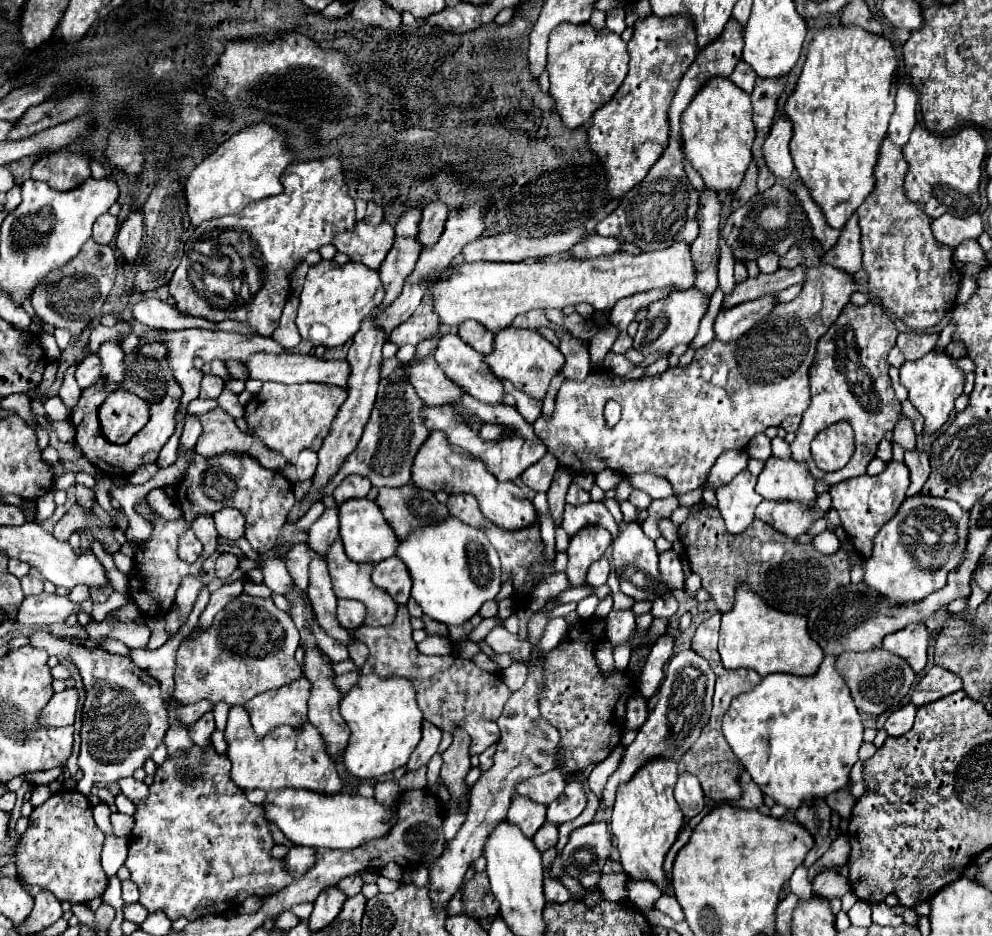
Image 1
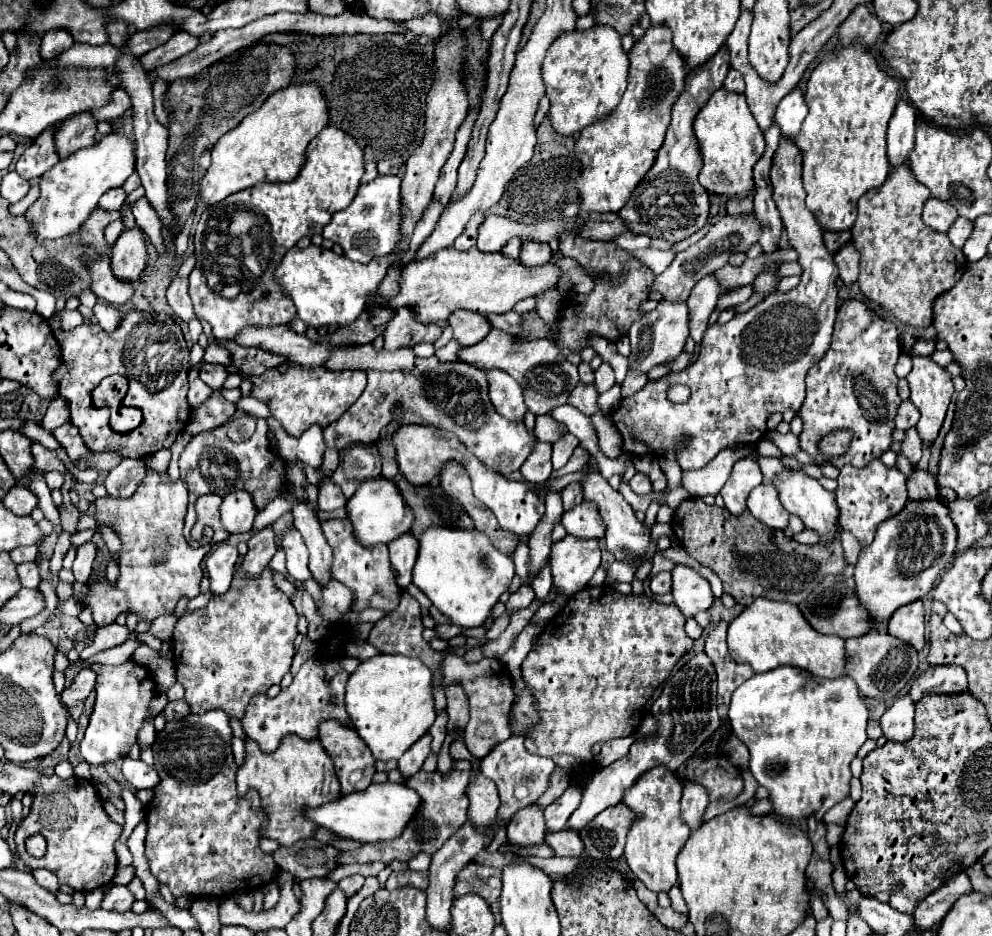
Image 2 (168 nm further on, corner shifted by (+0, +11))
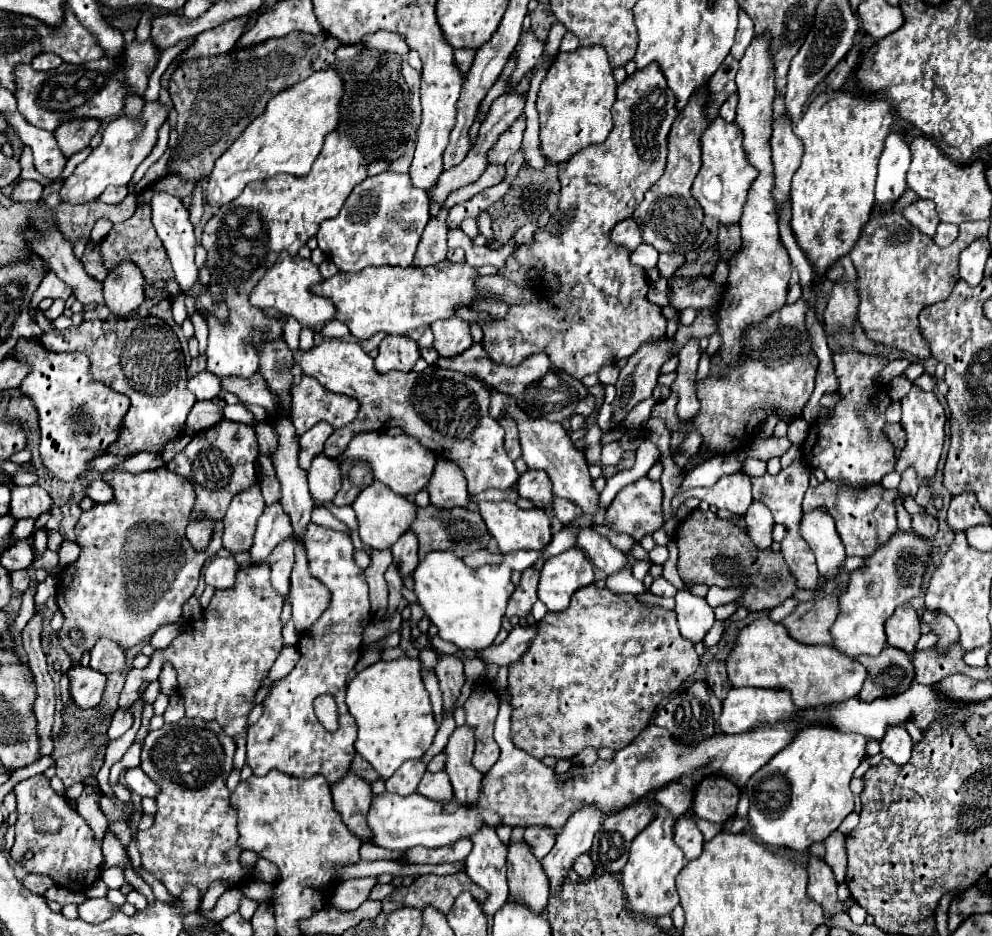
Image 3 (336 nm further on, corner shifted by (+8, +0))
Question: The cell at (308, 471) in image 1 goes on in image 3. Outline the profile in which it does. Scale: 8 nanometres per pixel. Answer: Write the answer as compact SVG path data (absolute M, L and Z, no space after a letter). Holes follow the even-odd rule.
M320 421L300 437L300 467L302 469L308 469L312 463L312 457L322 453L324 441L330 437L332 431L334 431L332 425Z

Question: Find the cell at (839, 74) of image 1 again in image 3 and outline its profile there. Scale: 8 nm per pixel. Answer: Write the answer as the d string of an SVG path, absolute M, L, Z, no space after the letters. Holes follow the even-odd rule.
M822 93L818 95L810 105L808 109L804 111L802 119L794 125L794 133L802 139L804 143L804 157L802 157L802 165L798 167L798 171L794 173L792 177L792 189L790 189L790 197L792 197L792 231L794 231L794 237L800 245L800 249L804 251L804 255L810 259L814 271L820 275L820 277L826 277L826 271L844 255L848 255L852 251L852 247L856 245L856 241L860 239L860 231L864 229L872 209L874 209L874 181L876 181L876 167L878 167L878 159L880 159L880 153L884 149L884 141L890 133L890 125L892 125L892 115L890 115L890 107L888 107L888 101L882 101L882 99L862 99L862 97L852 97L848 93L834 93L832 97L828 97L828 93Z

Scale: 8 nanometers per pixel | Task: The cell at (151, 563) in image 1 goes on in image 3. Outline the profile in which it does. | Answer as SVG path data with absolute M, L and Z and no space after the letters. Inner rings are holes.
M160 467L156 471L106 471L102 481L114 489L114 499L110 503L98 503L90 511L82 513L76 523L76 543L80 545L80 557L70 567L60 569L58 573L58 607L64 615L64 625L58 631L60 643L70 655L70 661L80 661L84 651L90 651L100 637L112 639L124 651L152 637L158 627L176 623L182 615L182 605L194 595L194 589L200 579L202 565L210 555L216 555L222 549L222 525L214 527L208 549L194 551L186 539L186 525L196 501L194 487L188 479ZM70 629L82 629L82 645L74 645L70 639Z

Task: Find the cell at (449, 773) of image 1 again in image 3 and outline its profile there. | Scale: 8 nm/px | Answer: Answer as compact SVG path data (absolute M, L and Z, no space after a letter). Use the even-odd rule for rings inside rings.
M438 655L436 677L440 681L440 691L444 695L444 709L448 711L450 705L456 703L460 689L464 685L464 663L458 655Z

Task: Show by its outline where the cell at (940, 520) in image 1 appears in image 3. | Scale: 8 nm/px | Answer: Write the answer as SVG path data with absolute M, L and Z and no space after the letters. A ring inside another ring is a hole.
M898 531L884 547L866 559L864 567L852 571L848 591L840 597L840 613L830 629L834 647L852 659L858 659L860 655L880 655L880 649L886 647L884 621L896 607L908 603L920 593L928 559L930 541L916 537L912 531Z

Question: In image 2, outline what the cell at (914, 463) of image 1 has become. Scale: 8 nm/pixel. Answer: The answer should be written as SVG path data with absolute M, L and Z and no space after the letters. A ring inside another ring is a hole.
M912 468L912 474L906 478L906 488L908 488L908 496L912 500L918 498L936 498L938 496L938 488L934 482L934 476L930 472L924 472L920 468Z

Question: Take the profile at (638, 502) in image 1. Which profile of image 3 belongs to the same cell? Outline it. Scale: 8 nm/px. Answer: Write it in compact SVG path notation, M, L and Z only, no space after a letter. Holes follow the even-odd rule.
M642 477L618 491L614 501L610 503L606 511L606 523L612 525L614 531L630 535L636 543L644 537L654 533L664 525L664 515L662 515L662 485L658 481L652 481L648 477Z

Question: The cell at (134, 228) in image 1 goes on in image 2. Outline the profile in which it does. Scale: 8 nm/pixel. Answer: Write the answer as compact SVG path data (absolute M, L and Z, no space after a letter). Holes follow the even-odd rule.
M140 226L122 230L122 234L118 236L118 240L110 250L110 262L116 278L130 282L138 280L138 276L142 274L148 262L144 232Z

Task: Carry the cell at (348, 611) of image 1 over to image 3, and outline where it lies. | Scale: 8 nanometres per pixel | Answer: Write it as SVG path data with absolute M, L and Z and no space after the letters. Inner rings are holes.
M296 537L290 539L294 543L294 569L290 575L290 593L286 597L292 605L292 621L296 631L306 633L324 613L330 601L330 593L320 581L310 575L304 543L300 543L300 539Z

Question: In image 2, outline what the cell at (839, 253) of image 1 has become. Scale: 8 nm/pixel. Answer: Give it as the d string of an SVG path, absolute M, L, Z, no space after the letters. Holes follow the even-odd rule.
M852 240L834 252L834 262L836 262L836 266L840 270L840 278L842 278L842 282L846 286L850 286L852 282L858 280L860 254L858 254L858 250L856 250Z

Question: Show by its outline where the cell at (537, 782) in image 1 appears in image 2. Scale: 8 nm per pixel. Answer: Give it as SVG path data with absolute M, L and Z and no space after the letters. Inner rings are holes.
M512 736L506 742L502 742L500 746L494 746L490 750L490 754L482 758L480 772L498 786L498 794L502 800L502 806L498 812L498 816L502 820L502 828L498 830L496 838L488 844L488 848L486 848L488 852L498 852L500 844L506 842L506 830L504 828L506 828L508 820L512 818L512 814L516 814L522 806L534 804L548 790L550 776L552 776L554 768L556 768L556 764L550 758L540 758L538 755L528 754L528 750L522 744L522 738L518 738L518 736Z

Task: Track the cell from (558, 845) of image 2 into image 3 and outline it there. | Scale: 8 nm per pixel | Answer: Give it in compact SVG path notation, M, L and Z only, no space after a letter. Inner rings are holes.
M590 855L578 857L578 861L576 861L576 865L574 865L574 871L576 871L584 881L586 881L586 879L590 879L590 877L594 875L594 863L592 863Z

